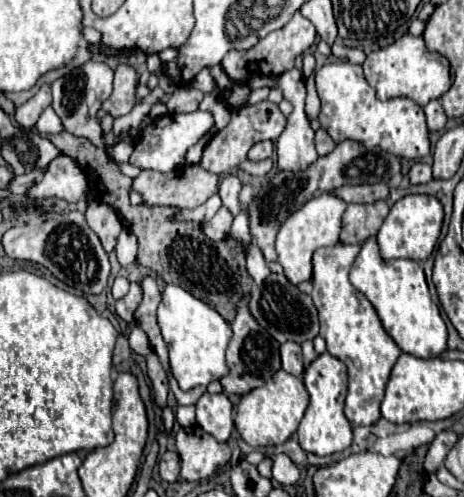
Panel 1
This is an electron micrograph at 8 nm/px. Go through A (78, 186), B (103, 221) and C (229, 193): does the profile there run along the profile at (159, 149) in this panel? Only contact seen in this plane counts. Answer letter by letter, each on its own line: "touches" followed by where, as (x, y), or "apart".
A: apart
B: apart
C: apart

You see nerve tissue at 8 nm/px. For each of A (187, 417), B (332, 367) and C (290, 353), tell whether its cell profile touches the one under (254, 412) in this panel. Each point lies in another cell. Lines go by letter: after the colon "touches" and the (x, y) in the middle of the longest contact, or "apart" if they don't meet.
A: apart
B: touches (308, 402)
C: touches (291, 373)

